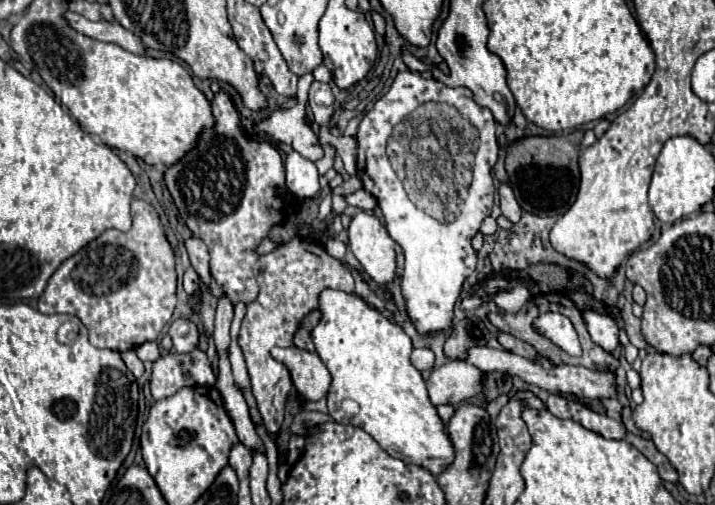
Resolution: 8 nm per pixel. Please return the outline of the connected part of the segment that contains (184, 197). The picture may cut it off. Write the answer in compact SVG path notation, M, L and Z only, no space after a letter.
M219 91L211 105L215 127L205 129L197 145L165 171L165 183L187 227L209 247L215 281L233 303L249 303L259 293L253 275L255 249L269 229L287 217L279 199L285 191L285 169L279 151L271 143L257 143L243 135L239 113L227 93Z

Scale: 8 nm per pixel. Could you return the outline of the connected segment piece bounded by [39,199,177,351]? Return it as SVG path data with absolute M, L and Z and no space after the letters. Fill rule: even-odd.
M133 199L131 211L133 227L127 233L109 229L85 245L53 273L39 297L41 313L77 315L89 331L91 345L99 349L129 351L145 341L155 341L171 321L177 303L175 257L159 215L141 199ZM103 281L107 287L99 289Z

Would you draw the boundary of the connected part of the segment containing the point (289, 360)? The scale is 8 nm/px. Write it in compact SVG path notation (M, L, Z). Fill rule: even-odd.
M275 347L271 355L281 361L293 379L293 385L305 401L319 401L331 387L331 375L317 353L309 353L299 347Z

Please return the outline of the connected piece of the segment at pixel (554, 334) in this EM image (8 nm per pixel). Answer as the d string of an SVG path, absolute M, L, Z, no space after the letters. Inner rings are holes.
M547 313L537 319L537 329L551 339L557 347L561 347L569 355L581 355L581 345L577 333L567 317L557 317L555 313Z

